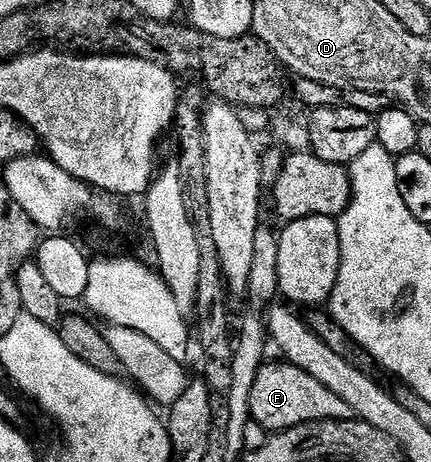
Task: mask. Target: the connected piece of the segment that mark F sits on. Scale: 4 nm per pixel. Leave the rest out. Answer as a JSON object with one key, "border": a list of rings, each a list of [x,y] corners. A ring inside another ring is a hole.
{"border":[[[287,361],[280,363],[265,362],[254,377],[253,389],[249,397],[249,413],[251,422],[262,425],[265,431],[281,431],[294,425],[302,425],[306,421],[326,421],[327,419],[346,419],[350,412],[340,397],[334,397],[326,385],[314,381],[308,373],[302,373]]]}

